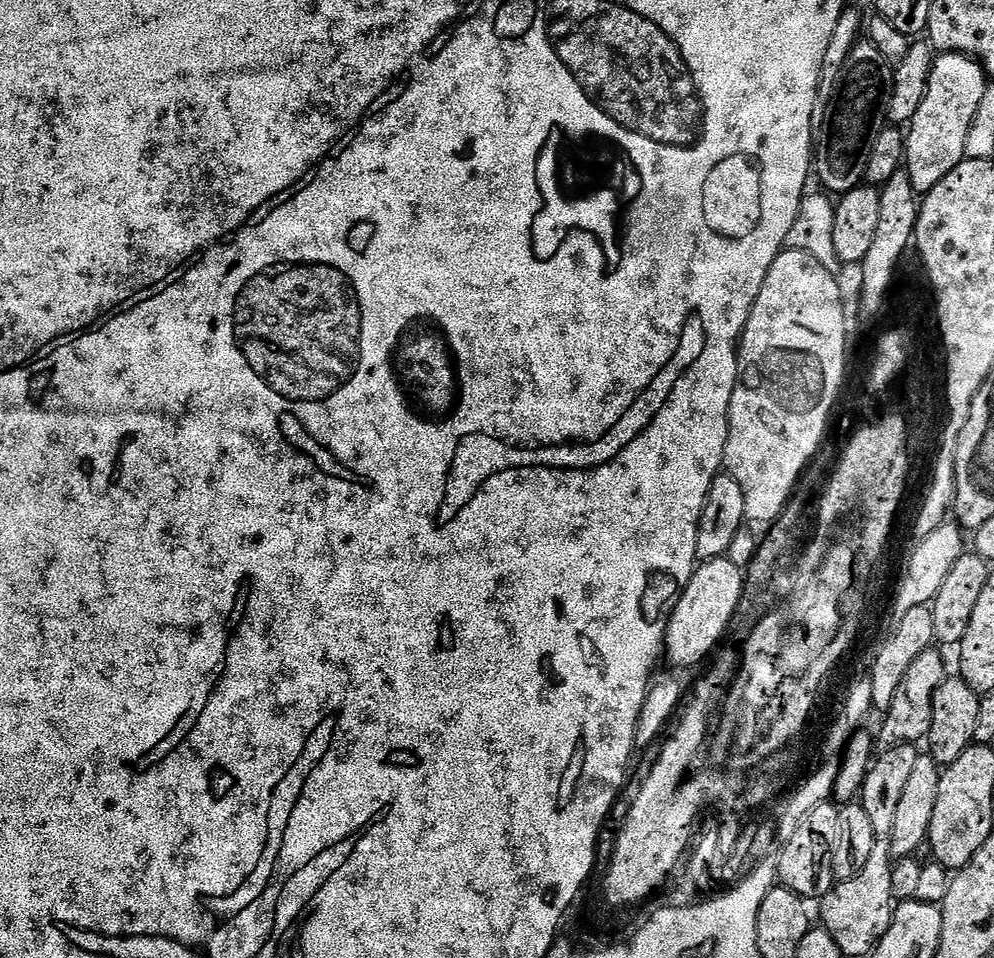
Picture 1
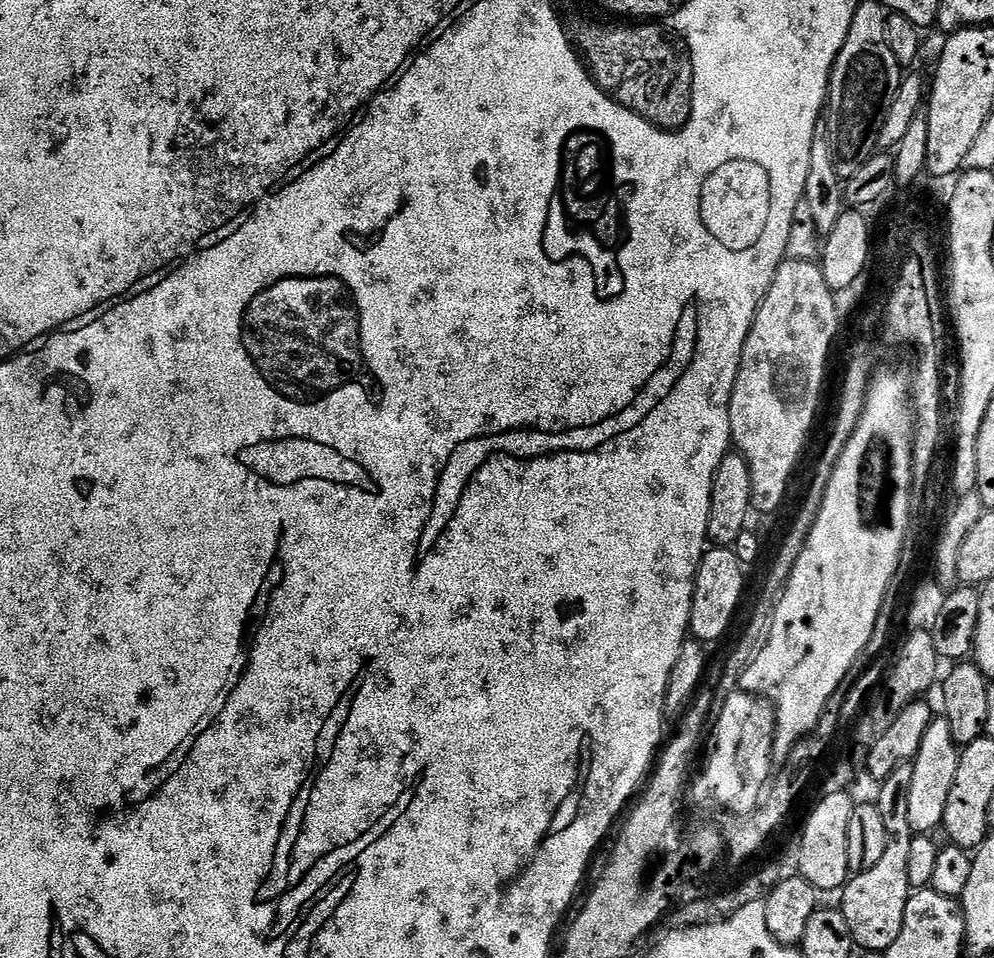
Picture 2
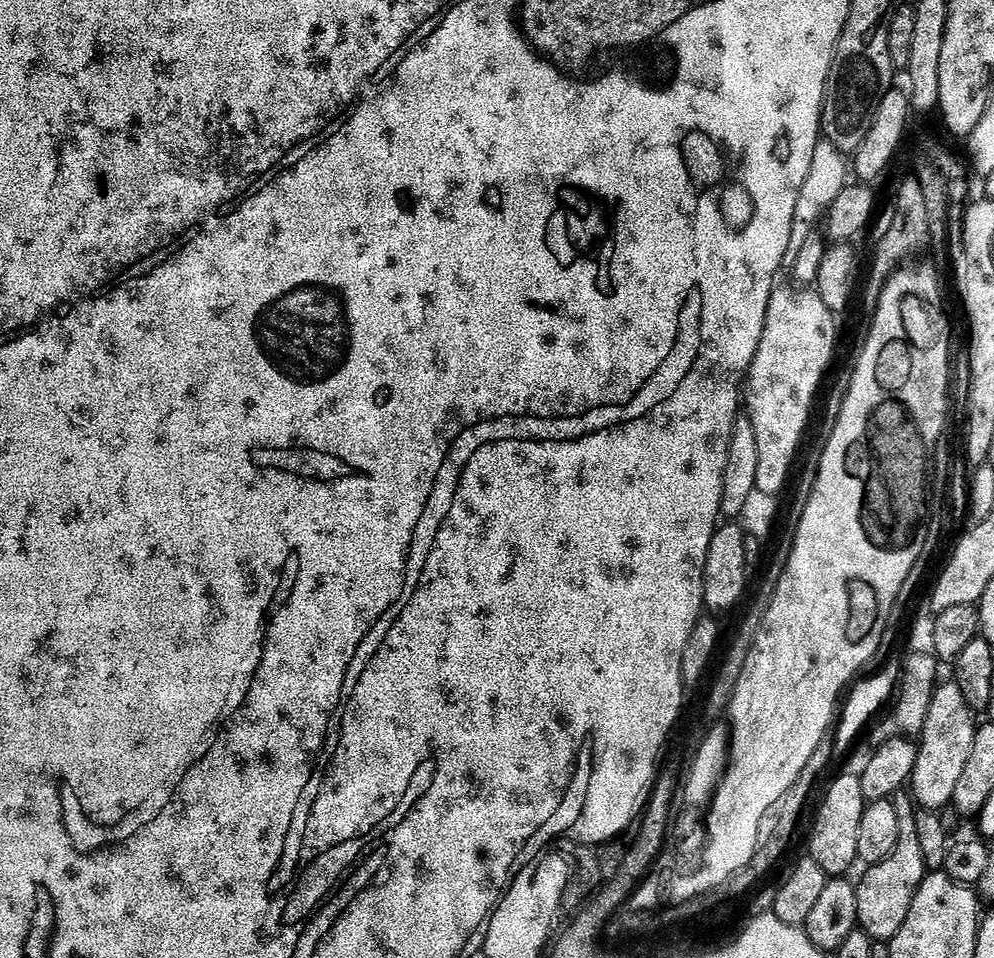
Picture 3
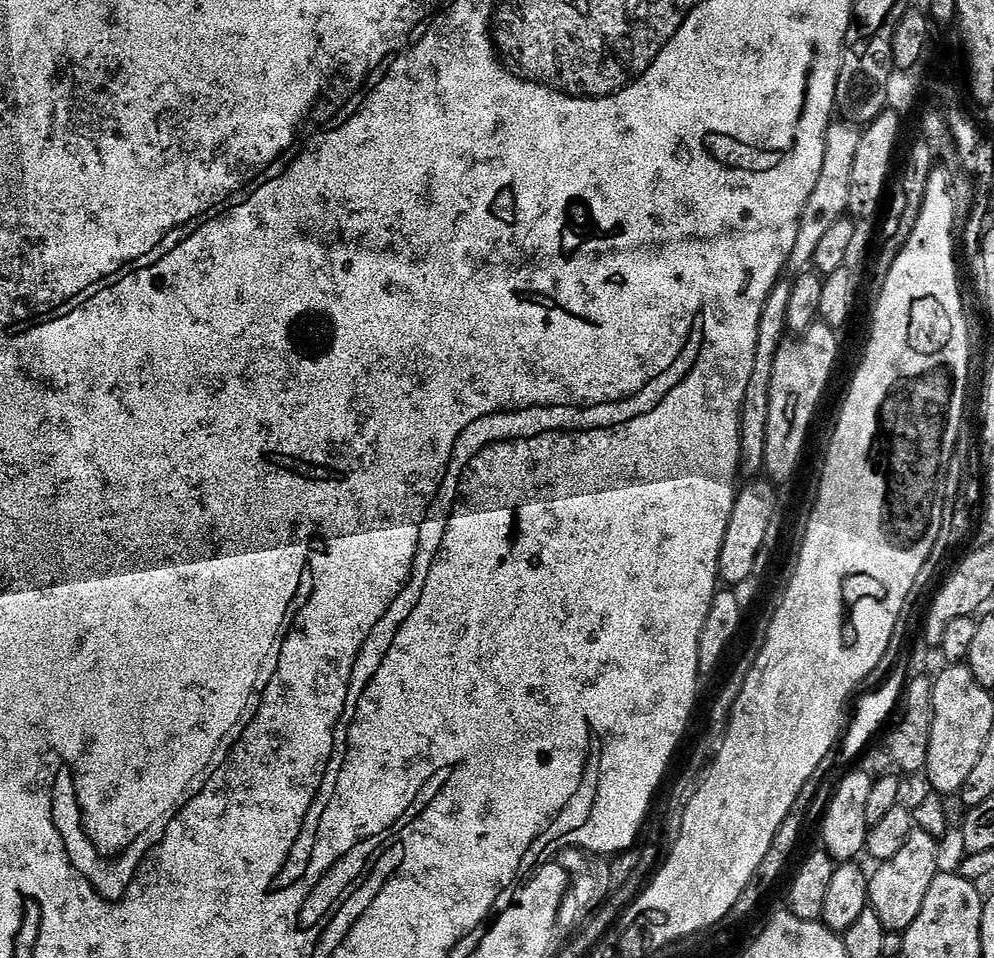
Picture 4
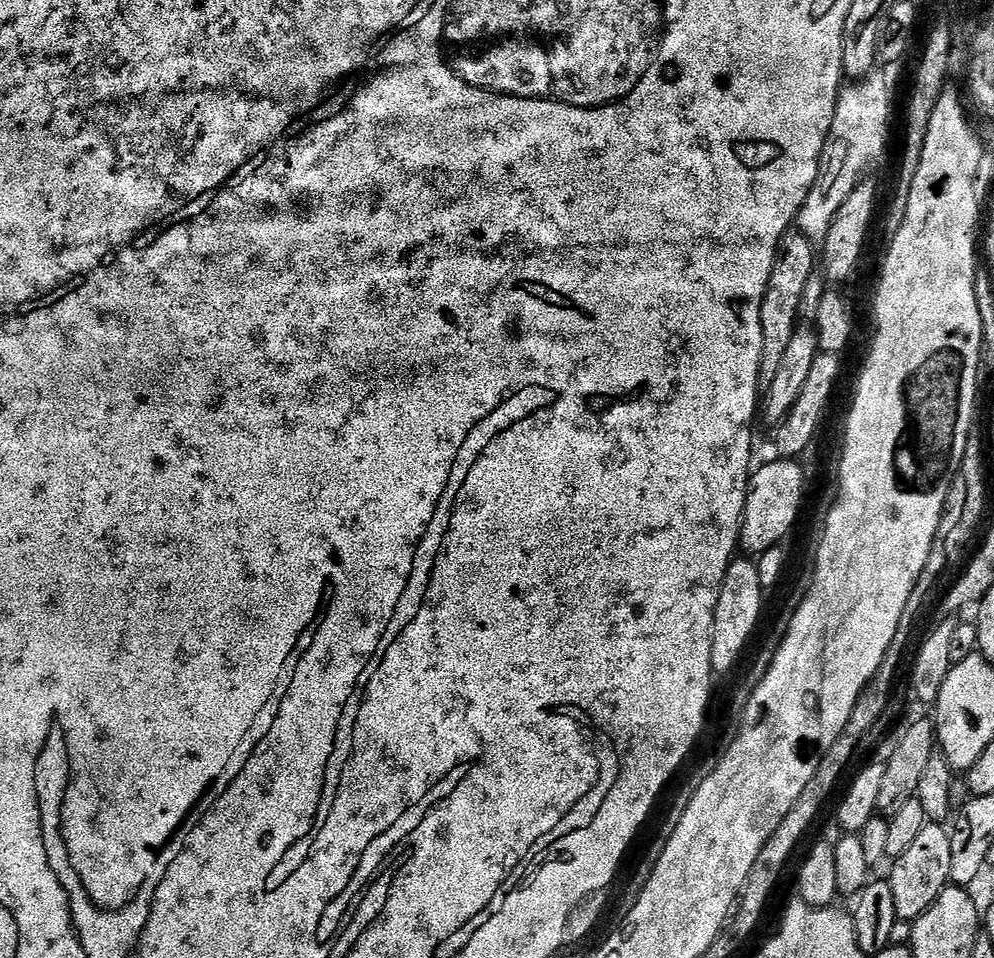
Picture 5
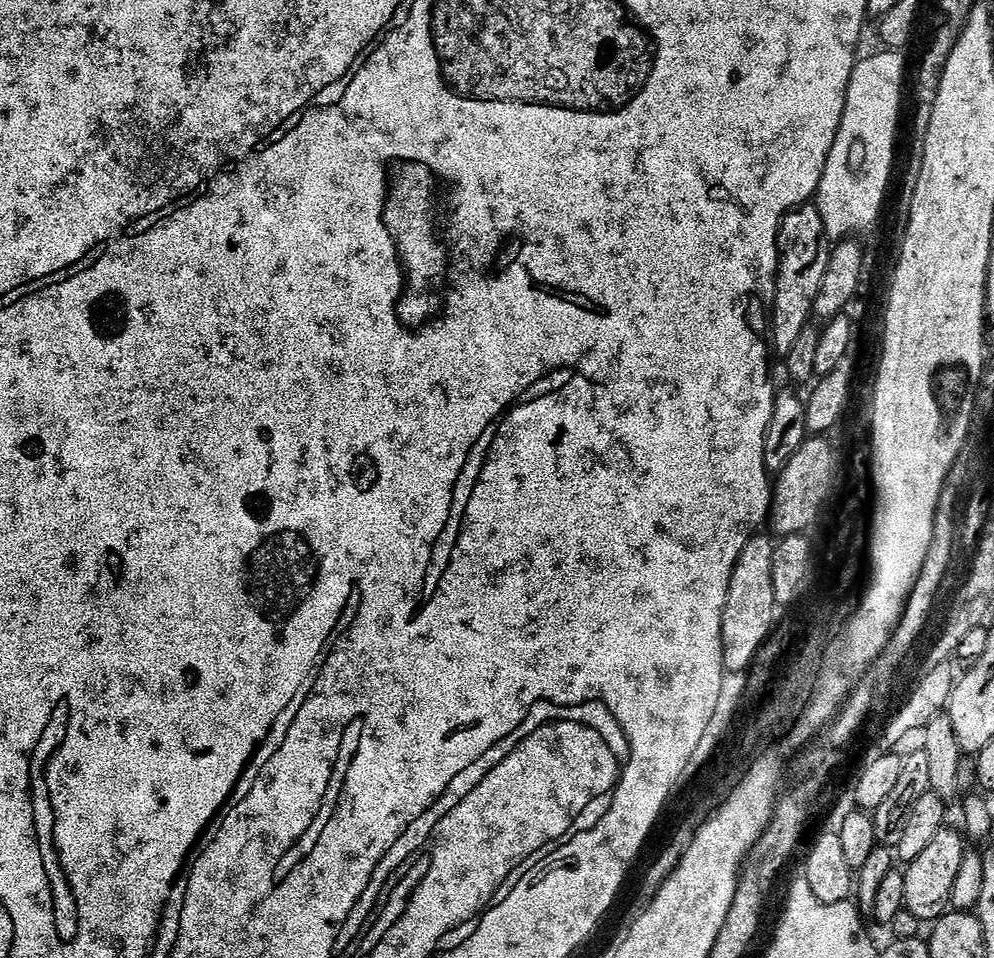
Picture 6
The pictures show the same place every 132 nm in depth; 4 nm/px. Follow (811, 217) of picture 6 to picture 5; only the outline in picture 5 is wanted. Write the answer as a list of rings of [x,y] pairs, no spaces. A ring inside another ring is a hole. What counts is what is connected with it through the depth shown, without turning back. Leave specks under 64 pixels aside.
[[[798,230],[789,231],[780,242],[776,254],[776,265],[770,274],[768,289],[762,302],[762,362],[760,363],[760,386],[767,390],[778,374],[778,366],[782,366],[782,354],[786,354],[786,346],[790,346],[790,338],[796,332],[800,320],[799,307],[806,282],[818,268],[818,252],[813,241],[808,240]]]

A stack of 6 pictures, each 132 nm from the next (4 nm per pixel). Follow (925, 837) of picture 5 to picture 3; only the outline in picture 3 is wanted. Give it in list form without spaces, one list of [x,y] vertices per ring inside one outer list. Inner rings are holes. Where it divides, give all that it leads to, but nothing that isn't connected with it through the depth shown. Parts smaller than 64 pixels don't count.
[[[901,790],[891,799],[895,813],[898,814],[898,846],[890,858],[871,865],[868,872],[856,884],[858,894],[859,931],[874,940],[892,940],[898,930],[902,930],[902,922],[906,922],[906,914],[910,914],[910,906],[914,902],[914,894],[926,875],[922,862],[922,845],[918,842],[918,826],[916,825],[917,805],[911,791]]]

